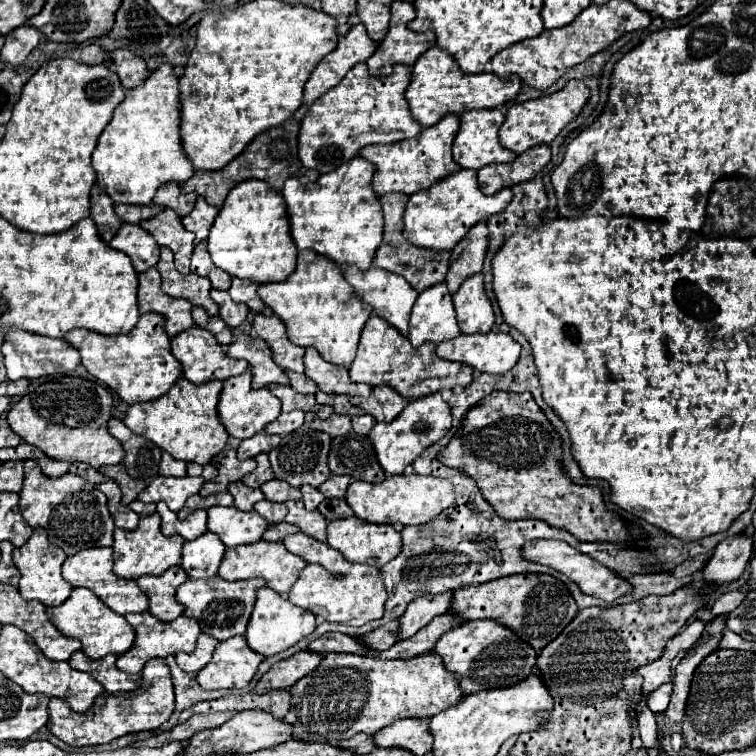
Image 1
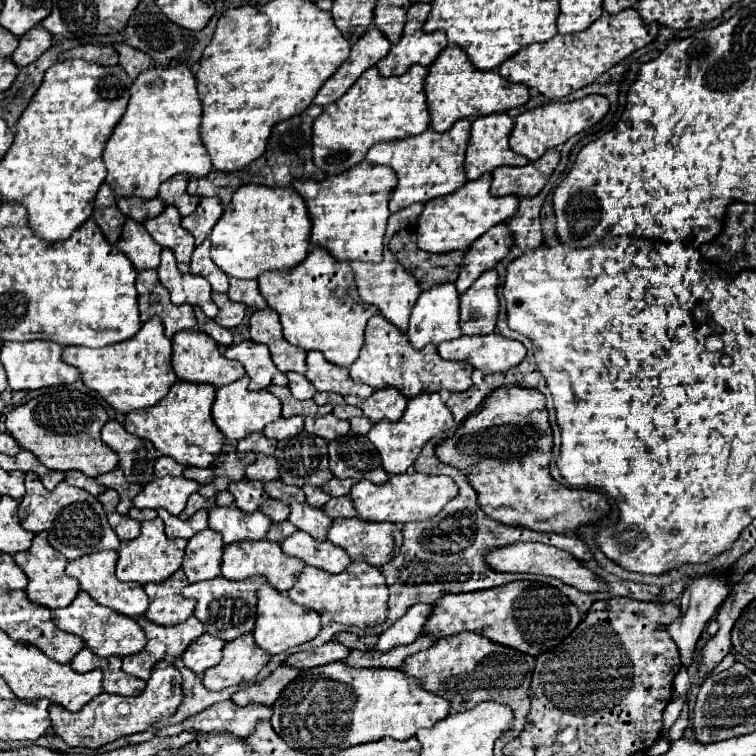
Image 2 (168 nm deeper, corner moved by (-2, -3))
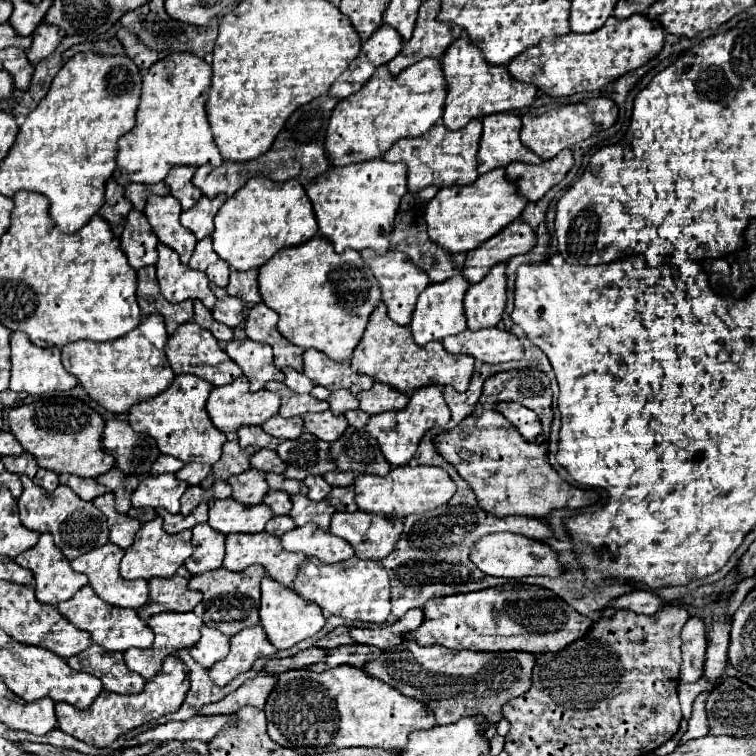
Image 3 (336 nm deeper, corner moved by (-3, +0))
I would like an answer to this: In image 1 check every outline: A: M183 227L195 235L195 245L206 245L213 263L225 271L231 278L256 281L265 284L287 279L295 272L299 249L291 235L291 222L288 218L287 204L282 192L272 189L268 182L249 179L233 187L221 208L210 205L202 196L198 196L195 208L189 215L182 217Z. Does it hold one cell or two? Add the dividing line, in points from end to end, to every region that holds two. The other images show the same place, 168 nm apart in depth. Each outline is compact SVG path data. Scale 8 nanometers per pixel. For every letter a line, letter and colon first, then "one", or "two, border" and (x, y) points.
A: two, border (220, 208), (208, 230), (205, 243)

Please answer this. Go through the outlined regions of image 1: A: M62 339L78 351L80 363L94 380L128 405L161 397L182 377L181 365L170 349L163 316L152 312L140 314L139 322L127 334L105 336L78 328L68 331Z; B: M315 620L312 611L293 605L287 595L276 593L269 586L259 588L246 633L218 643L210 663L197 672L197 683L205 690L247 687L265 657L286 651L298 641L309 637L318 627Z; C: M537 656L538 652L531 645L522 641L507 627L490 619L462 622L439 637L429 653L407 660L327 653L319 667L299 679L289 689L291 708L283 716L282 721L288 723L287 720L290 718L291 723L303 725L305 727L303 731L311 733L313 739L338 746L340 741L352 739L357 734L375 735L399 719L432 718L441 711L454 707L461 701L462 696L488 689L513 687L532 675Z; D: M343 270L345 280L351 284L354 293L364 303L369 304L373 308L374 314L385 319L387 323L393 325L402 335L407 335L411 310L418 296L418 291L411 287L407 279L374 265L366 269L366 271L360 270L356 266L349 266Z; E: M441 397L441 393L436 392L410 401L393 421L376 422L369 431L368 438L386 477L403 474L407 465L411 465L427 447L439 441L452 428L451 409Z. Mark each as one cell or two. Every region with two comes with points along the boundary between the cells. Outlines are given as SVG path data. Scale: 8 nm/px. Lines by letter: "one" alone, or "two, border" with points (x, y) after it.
A: one
B: two, border (244, 635), (247, 644), (264, 657)
C: two, border (429, 652), (435, 653), (442, 661), (442, 664), (453, 674), (462, 695)
D: one
E: one

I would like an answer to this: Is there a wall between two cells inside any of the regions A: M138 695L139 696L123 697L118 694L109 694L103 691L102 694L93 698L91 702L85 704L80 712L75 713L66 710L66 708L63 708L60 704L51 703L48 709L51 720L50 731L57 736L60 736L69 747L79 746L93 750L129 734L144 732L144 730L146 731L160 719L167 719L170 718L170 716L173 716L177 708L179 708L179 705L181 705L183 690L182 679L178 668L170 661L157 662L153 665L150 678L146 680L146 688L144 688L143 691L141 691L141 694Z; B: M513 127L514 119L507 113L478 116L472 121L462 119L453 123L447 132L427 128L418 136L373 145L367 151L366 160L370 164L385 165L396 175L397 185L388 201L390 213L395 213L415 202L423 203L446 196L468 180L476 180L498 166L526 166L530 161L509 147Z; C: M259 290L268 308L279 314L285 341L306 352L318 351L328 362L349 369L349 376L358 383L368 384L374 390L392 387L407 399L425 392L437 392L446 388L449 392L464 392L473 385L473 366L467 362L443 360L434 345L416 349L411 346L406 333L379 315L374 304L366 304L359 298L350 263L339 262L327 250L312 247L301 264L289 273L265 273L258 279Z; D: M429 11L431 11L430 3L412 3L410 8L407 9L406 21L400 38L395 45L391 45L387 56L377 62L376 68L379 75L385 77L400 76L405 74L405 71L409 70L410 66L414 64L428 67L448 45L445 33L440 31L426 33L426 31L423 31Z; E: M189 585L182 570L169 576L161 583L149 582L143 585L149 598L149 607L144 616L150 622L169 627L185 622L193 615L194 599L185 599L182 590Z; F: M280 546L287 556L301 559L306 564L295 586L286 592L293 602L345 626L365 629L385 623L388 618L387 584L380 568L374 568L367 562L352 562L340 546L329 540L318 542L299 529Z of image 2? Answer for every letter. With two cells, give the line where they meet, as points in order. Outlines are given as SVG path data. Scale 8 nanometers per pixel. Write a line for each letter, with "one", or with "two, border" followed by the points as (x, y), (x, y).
A: one
B: two, border (472, 121), (469, 127), (469, 137), (463, 159), (463, 169), (467, 180)
C: two, border (378, 314), (375, 314), (366, 323), (362, 347), (349, 368)
D: one
E: one
F: two, border (351, 560), (344, 569), (336, 573), (313, 565), (306, 565)

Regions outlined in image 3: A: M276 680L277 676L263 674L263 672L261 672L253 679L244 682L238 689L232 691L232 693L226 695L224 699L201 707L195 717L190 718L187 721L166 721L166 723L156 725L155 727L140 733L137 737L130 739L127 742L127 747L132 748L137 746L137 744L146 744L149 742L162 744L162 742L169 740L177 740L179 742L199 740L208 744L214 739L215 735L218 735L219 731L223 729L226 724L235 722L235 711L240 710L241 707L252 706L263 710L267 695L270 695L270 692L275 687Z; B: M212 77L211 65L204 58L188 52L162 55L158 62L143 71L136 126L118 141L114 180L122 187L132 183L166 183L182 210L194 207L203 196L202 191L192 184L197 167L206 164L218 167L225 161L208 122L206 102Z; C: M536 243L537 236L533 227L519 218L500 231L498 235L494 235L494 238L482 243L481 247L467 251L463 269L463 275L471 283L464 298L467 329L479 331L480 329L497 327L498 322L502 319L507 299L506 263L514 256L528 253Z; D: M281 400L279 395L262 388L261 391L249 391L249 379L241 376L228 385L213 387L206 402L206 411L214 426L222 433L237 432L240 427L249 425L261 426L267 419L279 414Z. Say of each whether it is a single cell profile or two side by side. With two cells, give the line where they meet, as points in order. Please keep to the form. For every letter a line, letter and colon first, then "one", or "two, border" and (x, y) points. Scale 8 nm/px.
A: two, border (196, 714), (215, 715), (234, 714)
B: two, border (196, 167), (176, 165), (162, 179), (163, 181)
C: two, border (505, 263), (499, 262), (478, 282), (471, 284)
D: one

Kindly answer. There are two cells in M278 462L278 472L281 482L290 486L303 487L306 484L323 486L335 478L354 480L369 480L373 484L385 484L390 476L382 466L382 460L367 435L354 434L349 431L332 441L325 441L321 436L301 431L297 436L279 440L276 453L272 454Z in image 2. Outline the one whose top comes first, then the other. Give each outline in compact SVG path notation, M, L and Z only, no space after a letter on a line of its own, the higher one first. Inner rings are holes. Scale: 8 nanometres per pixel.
M301 431L297 436L279 440L272 456L278 462L278 472L284 484L320 487L334 478L329 463L328 441L321 436Z
M349 431L345 436L328 441L328 454L331 473L335 478L350 478L350 480L354 480L354 483L360 480L369 480L369 482L377 485L385 484L390 478L382 466L377 447L369 441L367 435L354 434L354 432Z

